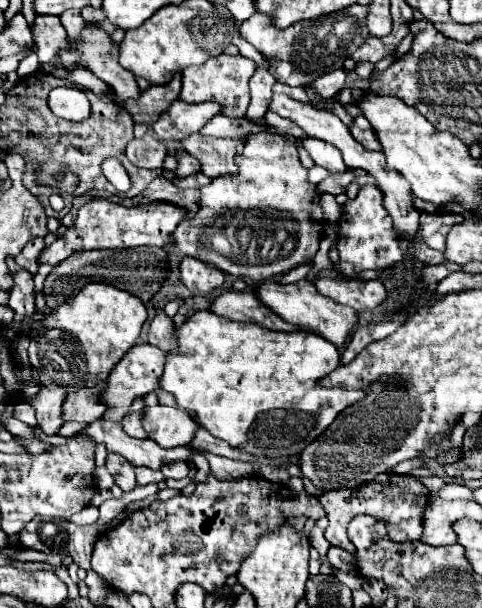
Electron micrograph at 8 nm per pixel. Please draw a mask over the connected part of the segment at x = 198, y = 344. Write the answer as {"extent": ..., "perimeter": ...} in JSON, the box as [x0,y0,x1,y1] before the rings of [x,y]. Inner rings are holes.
{"extent":[159,311,365,457],"perimeter":[[[195,311],[193,317],[189,317],[189,321],[177,329],[177,341],[179,341],[179,349],[177,351],[171,351],[167,355],[167,365],[165,365],[165,371],[159,379],[159,385],[169,391],[175,399],[177,399],[177,405],[181,409],[189,409],[189,411],[195,411],[195,419],[201,427],[205,427],[213,437],[217,439],[223,439],[227,441],[229,445],[237,445],[241,449],[245,449],[247,453],[251,455],[267,455],[267,457],[285,457],[285,455],[297,455],[301,453],[311,441],[315,441],[315,414],[320,409],[327,409],[327,421],[323,421],[323,425],[331,425],[335,421],[335,417],[339,415],[345,408],[357,401],[361,401],[365,397],[365,391],[359,390],[347,390],[340,387],[327,388],[319,385],[319,381],[329,375],[339,363],[341,363],[341,355],[339,355],[339,349],[319,337],[317,333],[311,333],[311,331],[291,331],[291,333],[285,333],[285,331],[271,331],[259,323],[241,323],[241,321],[231,321],[231,319],[225,319],[225,317],[219,317],[219,315],[213,315],[209,311]]]}

